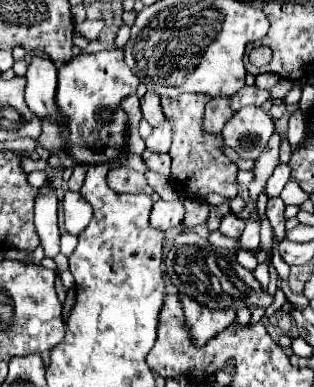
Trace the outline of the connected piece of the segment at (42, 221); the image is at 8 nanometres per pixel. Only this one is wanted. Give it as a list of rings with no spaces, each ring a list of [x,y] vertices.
[[[40,189],[40,197],[36,201],[36,217],[34,225],[40,237],[40,245],[44,247],[44,255],[54,259],[60,253],[60,233],[56,221],[56,191],[54,189]]]

